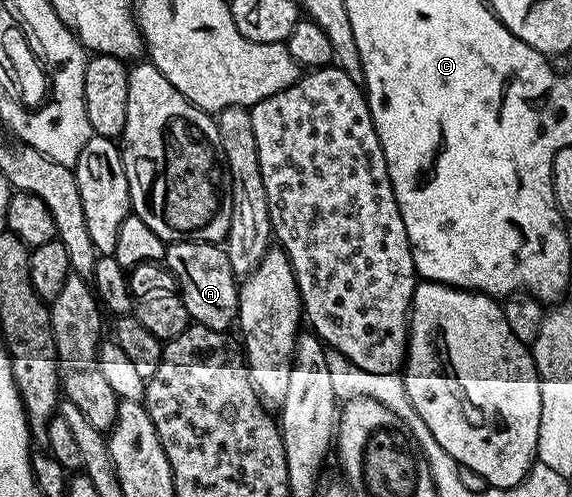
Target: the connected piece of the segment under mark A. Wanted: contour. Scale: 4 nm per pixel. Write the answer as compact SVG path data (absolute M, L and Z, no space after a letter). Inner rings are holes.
M177 240L165 247L162 264L172 271L178 294L195 323L223 333L229 331L231 324L233 327L237 323L240 310L238 277L220 244L207 244L201 240Z

